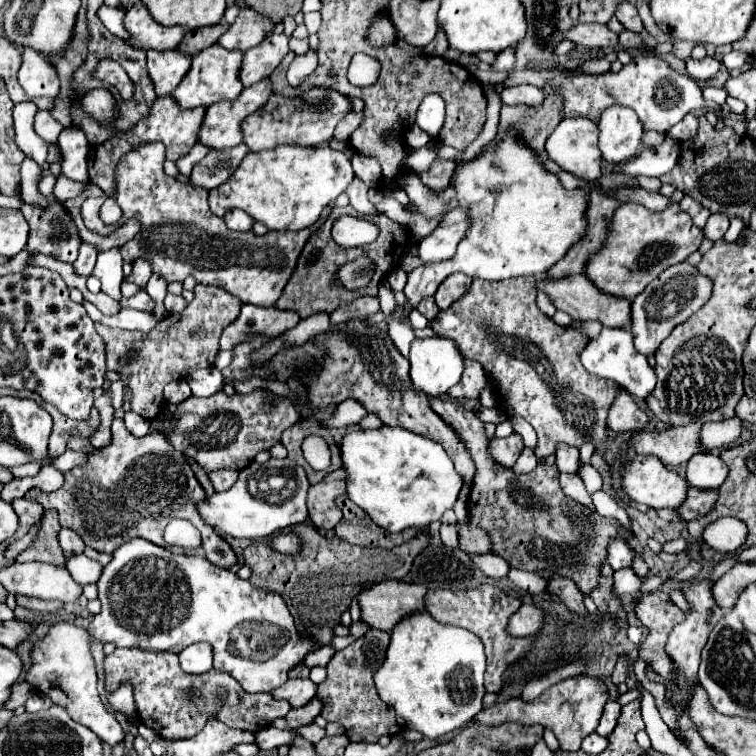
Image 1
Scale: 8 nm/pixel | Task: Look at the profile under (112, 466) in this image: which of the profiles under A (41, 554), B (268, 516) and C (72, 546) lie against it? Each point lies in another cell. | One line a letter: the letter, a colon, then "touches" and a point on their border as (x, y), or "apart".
A: touches (57, 516)
B: touches (205, 520)
C: touches (76, 534)

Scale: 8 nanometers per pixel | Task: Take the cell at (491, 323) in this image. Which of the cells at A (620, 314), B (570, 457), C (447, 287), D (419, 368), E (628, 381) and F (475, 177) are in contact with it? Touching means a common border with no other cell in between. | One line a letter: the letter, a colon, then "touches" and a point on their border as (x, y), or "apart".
A: touches (535, 286)
B: touches (566, 444)
C: touches (458, 298)
D: touches (454, 342)
E: touches (595, 374)
F: touches (504, 279)

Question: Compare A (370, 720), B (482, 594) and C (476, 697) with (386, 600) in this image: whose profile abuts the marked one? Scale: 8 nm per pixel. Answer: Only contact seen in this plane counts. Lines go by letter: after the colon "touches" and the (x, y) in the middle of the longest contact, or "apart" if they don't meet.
A: touches (379, 630)
B: touches (424, 599)
C: touches (405, 616)

